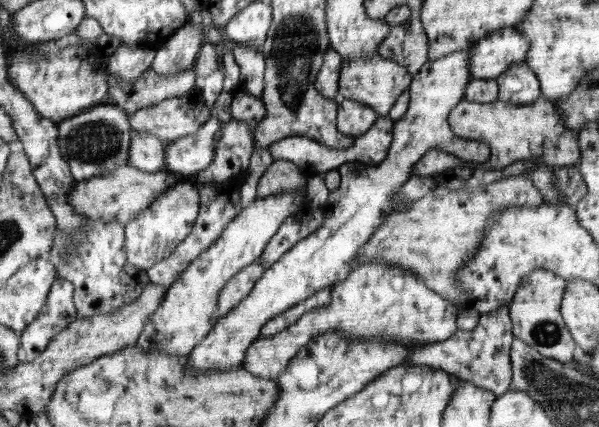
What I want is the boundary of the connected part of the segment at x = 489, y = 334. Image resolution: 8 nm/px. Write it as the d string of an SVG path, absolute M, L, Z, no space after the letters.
M502 305L494 311L481 313L479 323L472 330L460 330L439 343L418 347L404 364L418 367L440 368L443 372L468 381L479 388L489 389L497 397L506 395L512 389L513 368L510 368L510 344L512 344L512 317L509 305Z

